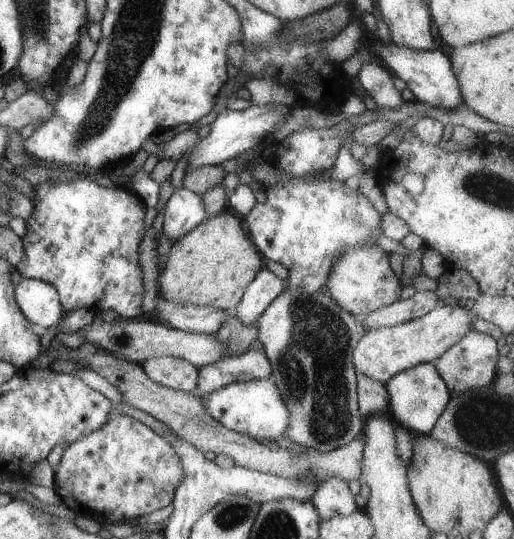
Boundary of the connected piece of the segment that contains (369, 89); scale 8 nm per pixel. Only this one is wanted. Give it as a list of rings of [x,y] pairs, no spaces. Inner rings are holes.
[[[365,62],[357,77],[365,93],[381,108],[394,109],[403,102],[401,93],[394,87],[394,77],[380,62]]]

